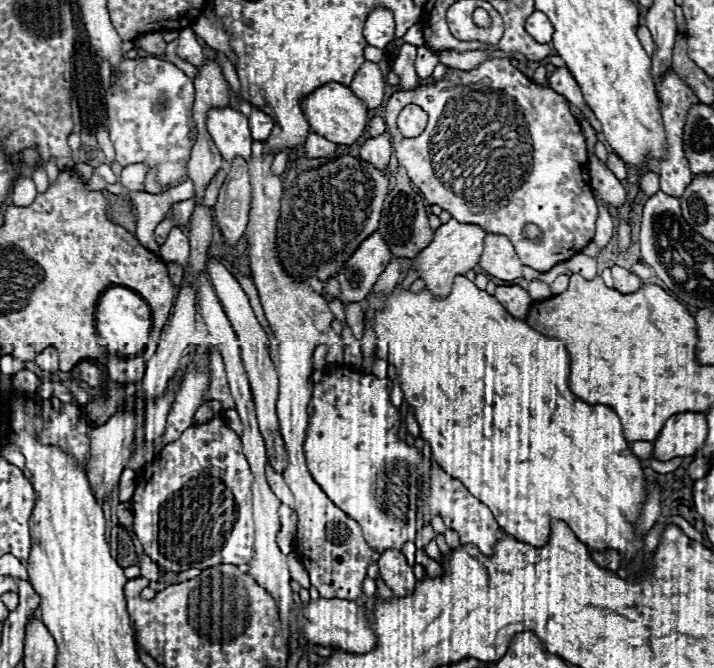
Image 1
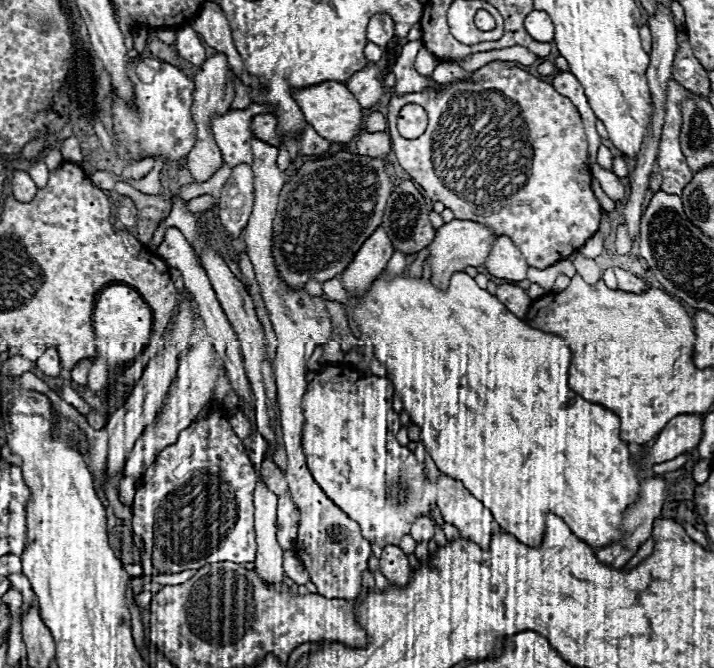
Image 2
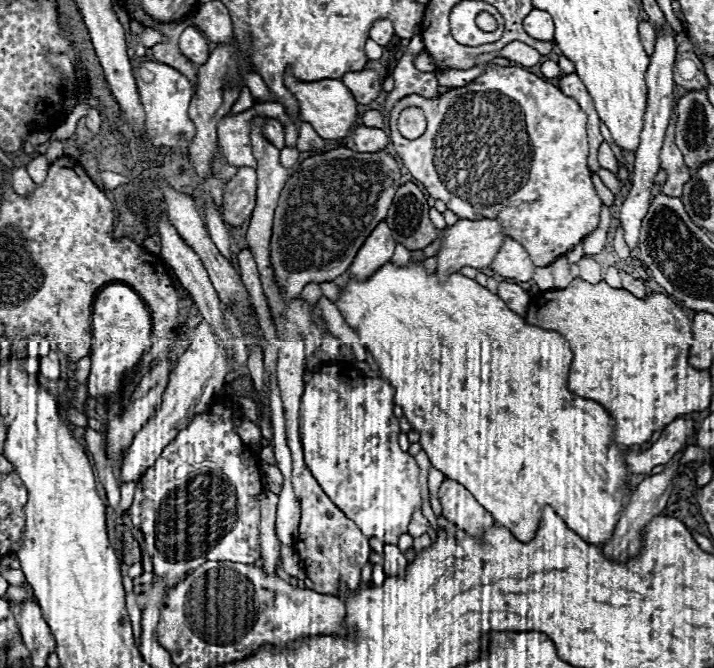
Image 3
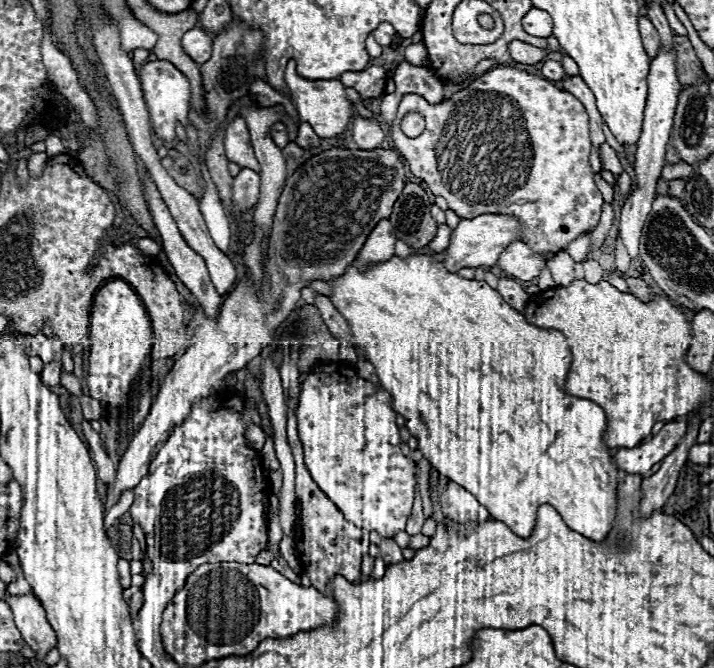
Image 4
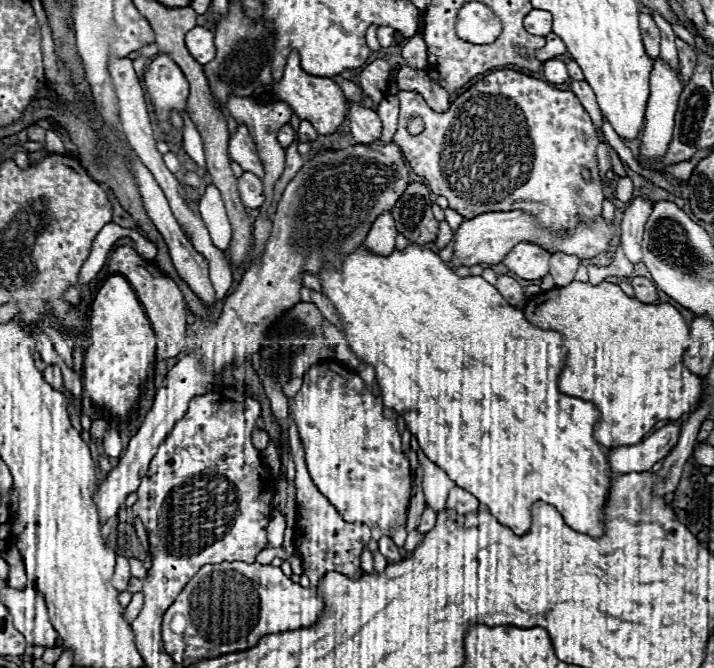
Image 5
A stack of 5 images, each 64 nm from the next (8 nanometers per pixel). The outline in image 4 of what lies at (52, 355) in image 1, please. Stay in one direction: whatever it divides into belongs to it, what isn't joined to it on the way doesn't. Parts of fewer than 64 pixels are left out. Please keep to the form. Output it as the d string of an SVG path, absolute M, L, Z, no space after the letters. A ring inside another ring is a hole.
M52 360L52 362L44 364L44 370L40 372L40 376L42 376L42 382L48 386L60 384L60 362Z

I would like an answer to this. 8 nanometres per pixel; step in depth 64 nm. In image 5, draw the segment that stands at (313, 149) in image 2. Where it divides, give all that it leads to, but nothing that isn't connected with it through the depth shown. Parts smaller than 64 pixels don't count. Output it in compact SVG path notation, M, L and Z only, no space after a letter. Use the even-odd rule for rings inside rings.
M302 120L298 128L298 142L314 142L316 138L318 138L318 132L312 128L312 124Z

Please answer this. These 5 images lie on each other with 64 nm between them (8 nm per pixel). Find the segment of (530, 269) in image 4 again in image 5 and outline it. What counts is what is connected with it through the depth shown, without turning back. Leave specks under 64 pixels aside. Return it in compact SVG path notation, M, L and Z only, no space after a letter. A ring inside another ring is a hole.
M530 242L516 244L502 260L502 264L524 280L538 280L548 274L548 262L552 252L538 248Z

